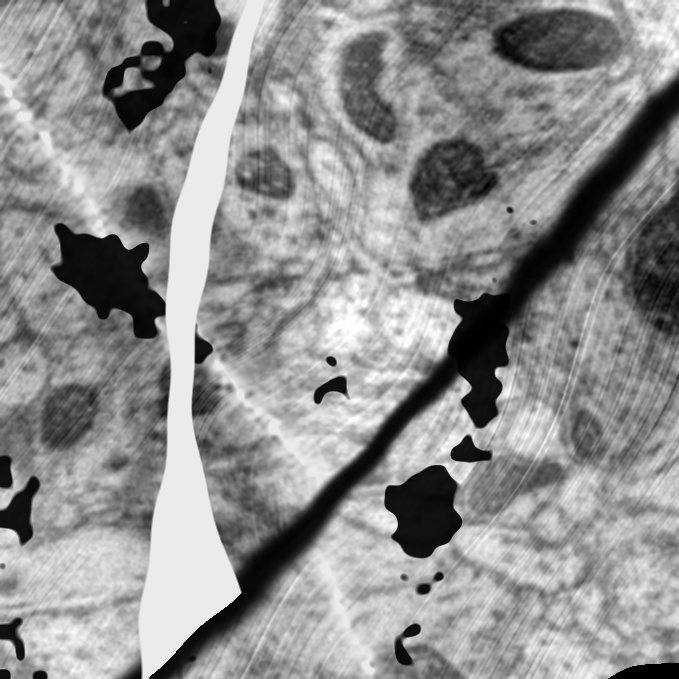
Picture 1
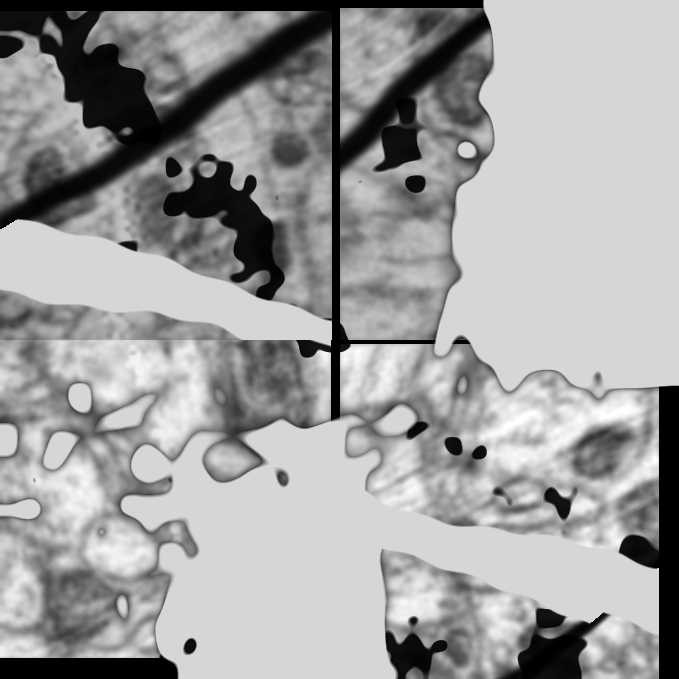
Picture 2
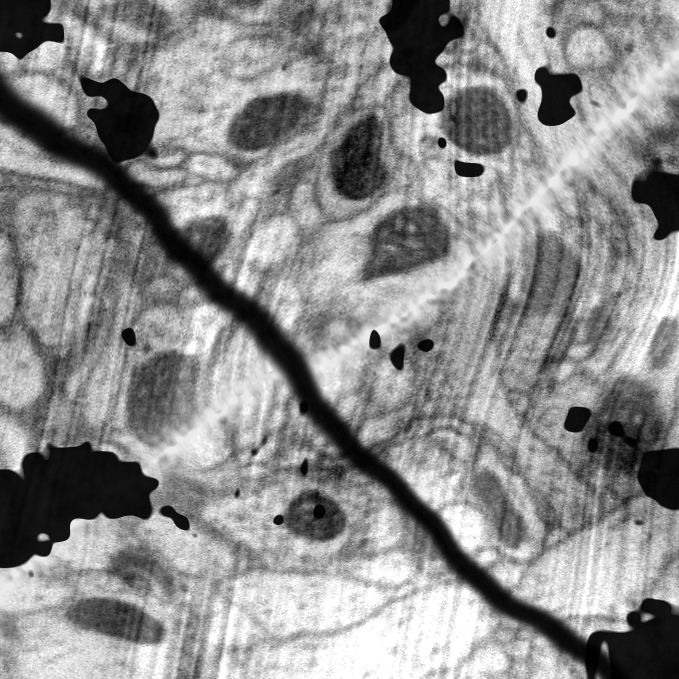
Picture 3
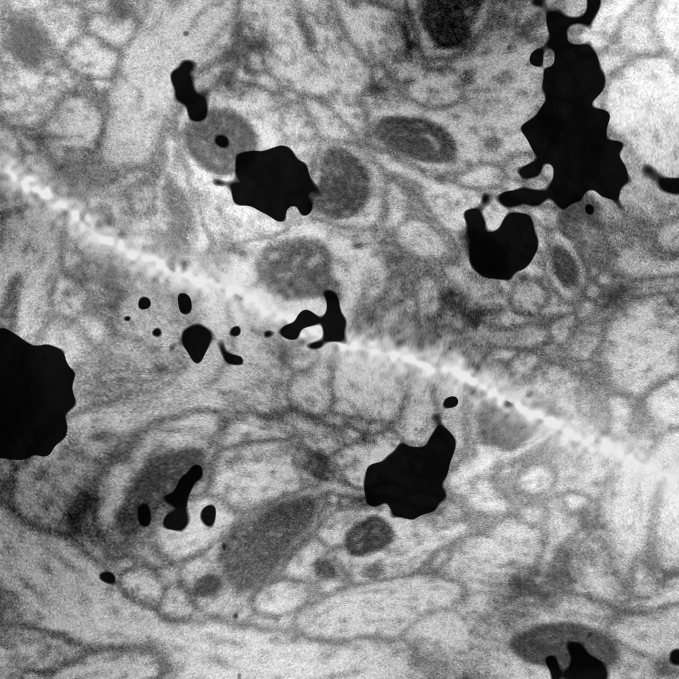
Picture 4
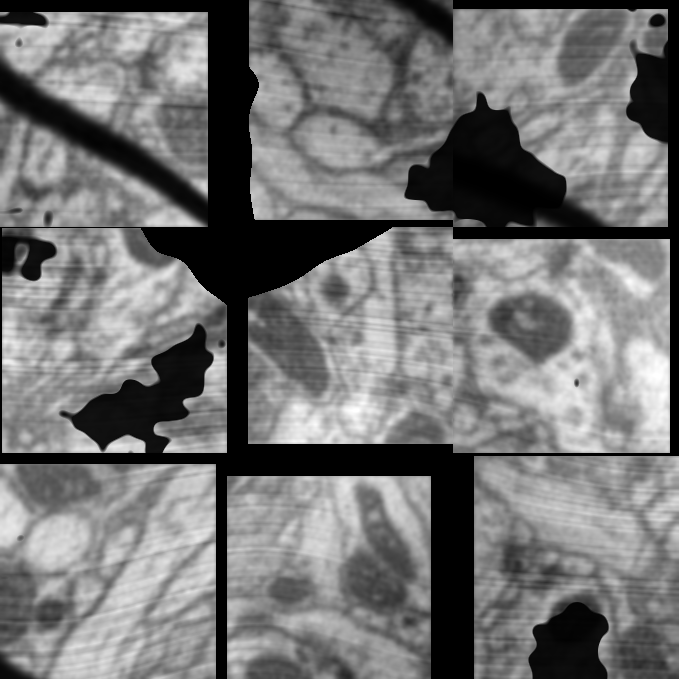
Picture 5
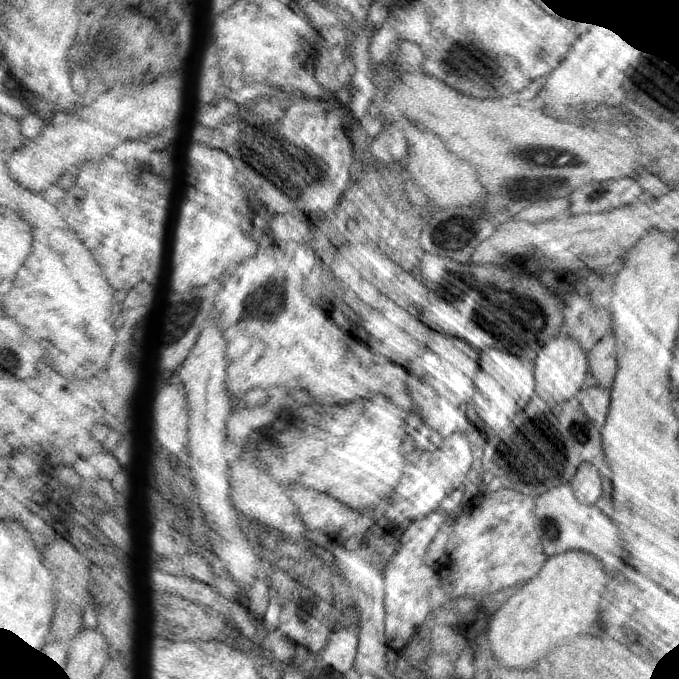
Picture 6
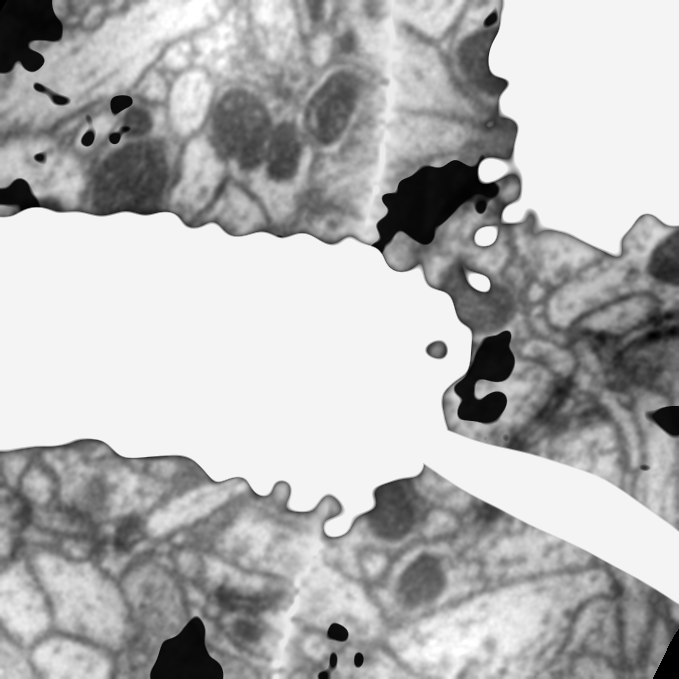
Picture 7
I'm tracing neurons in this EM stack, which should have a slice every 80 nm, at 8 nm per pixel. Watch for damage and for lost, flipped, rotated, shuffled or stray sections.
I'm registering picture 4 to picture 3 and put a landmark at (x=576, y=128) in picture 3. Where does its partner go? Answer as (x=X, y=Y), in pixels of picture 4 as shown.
(x=110, y=121)

